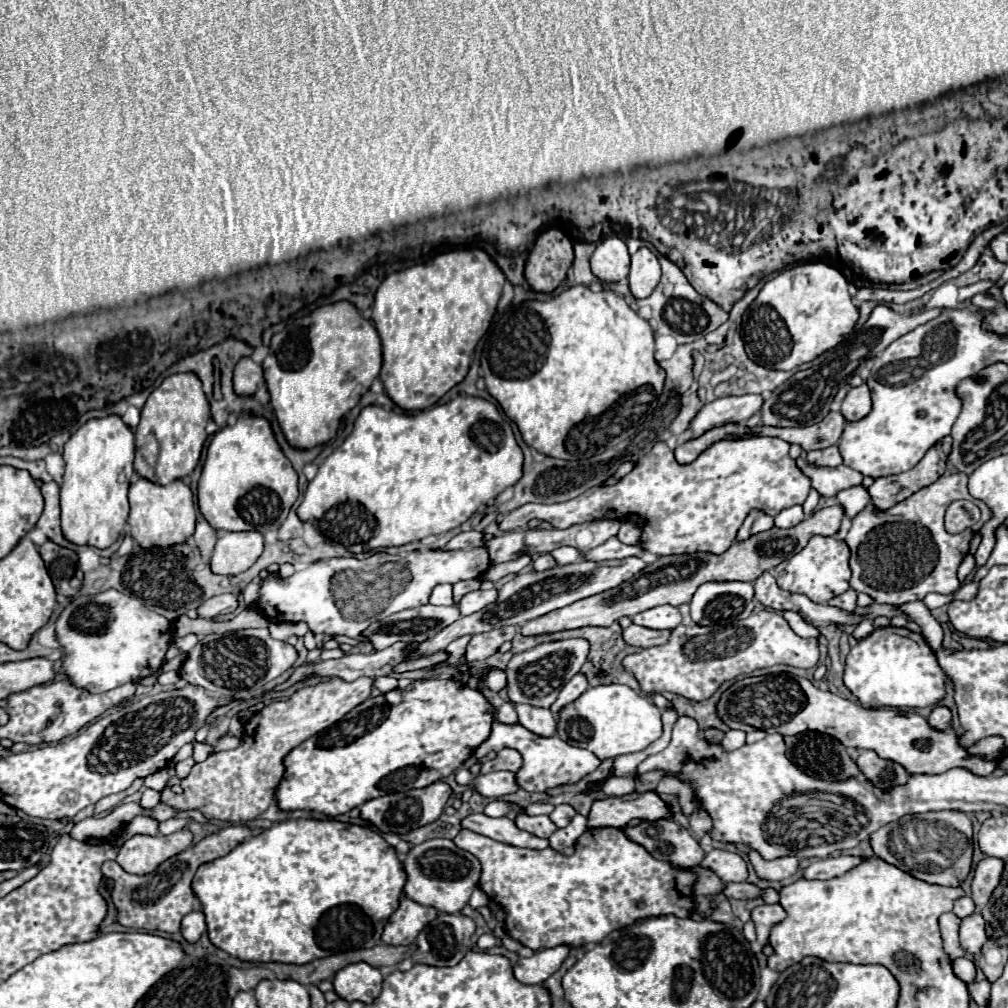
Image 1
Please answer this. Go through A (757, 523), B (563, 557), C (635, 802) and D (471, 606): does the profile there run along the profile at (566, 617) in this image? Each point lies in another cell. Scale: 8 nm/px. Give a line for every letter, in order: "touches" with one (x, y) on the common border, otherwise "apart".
A: touches (753, 535)
B: apart
C: apart
D: apart

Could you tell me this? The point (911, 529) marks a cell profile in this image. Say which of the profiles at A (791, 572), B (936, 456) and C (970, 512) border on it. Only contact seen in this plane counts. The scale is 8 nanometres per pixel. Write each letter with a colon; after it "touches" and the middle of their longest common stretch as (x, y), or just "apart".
A: touches (849, 560)
B: touches (908, 496)
C: touches (967, 527)

